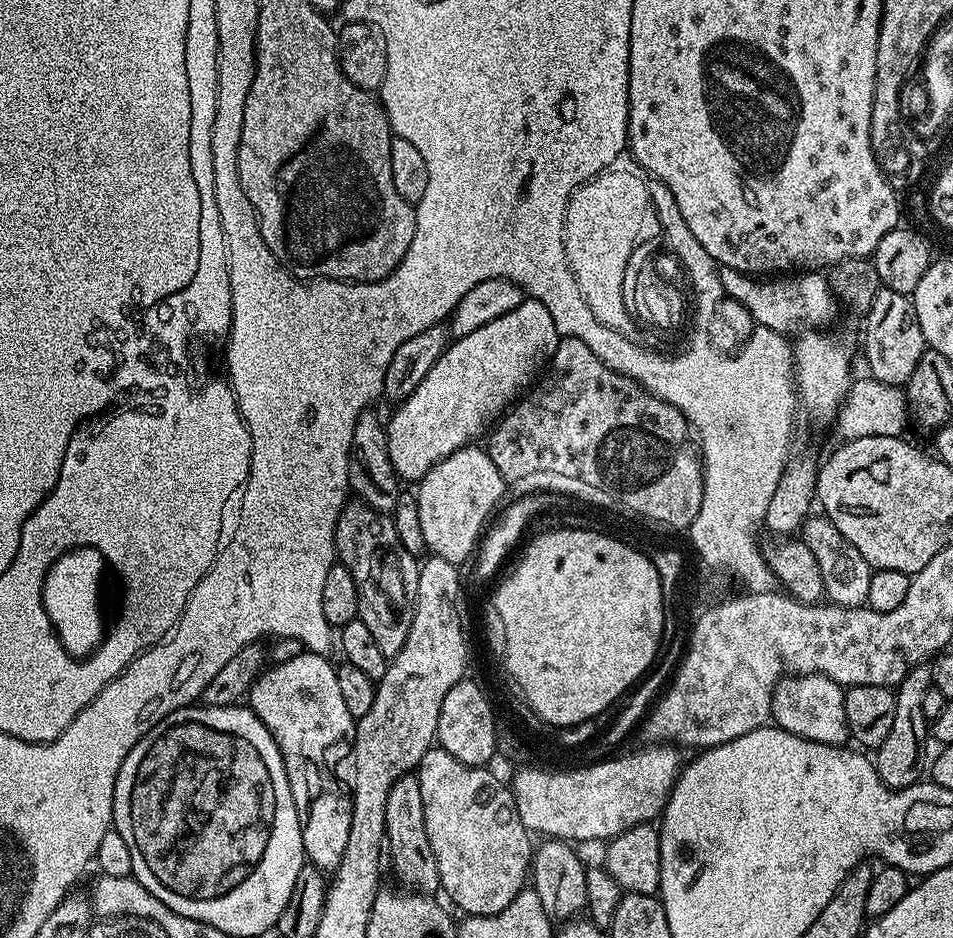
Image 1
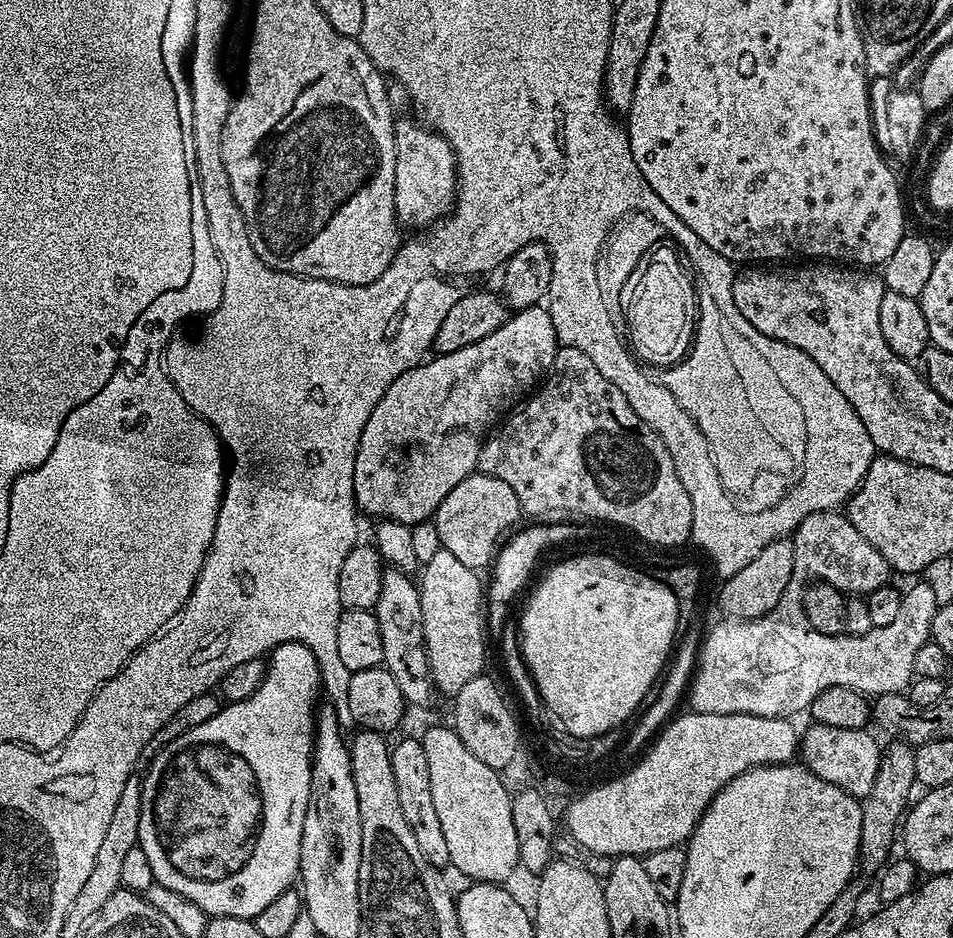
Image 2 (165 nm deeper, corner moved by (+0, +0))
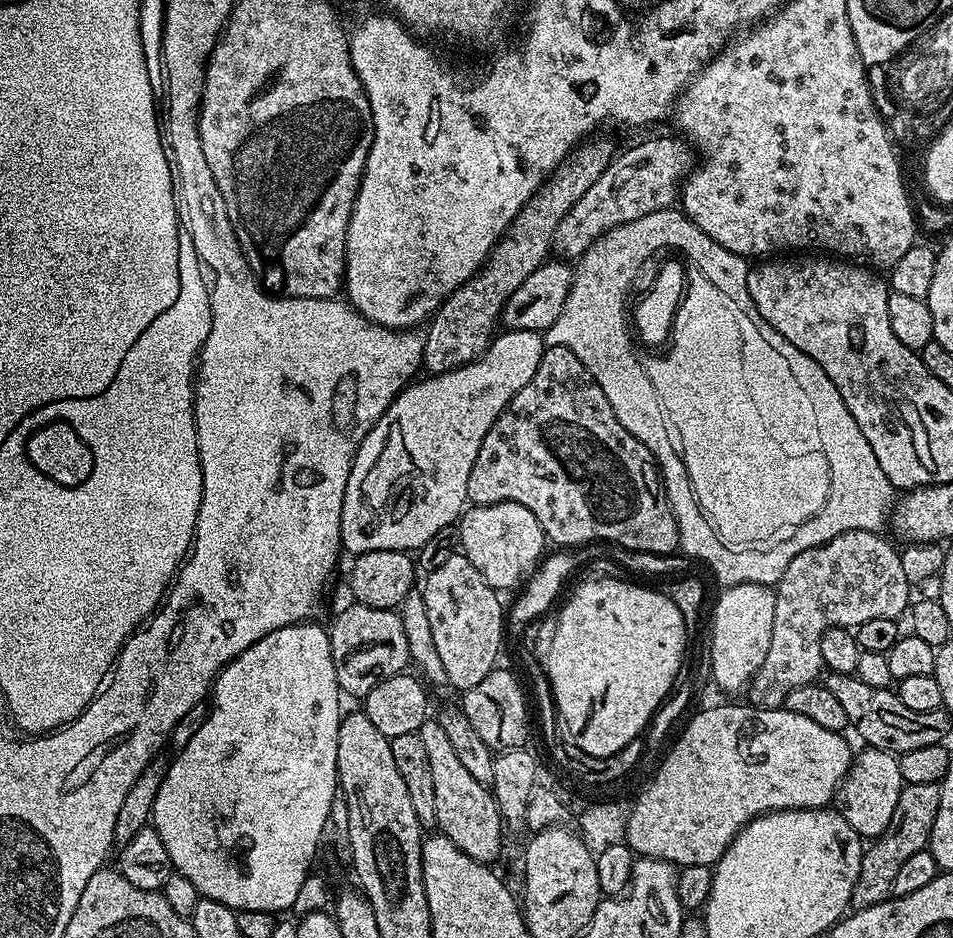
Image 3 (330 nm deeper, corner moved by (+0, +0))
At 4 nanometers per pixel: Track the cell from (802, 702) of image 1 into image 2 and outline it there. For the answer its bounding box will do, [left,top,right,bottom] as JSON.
[798,723,882,798]

